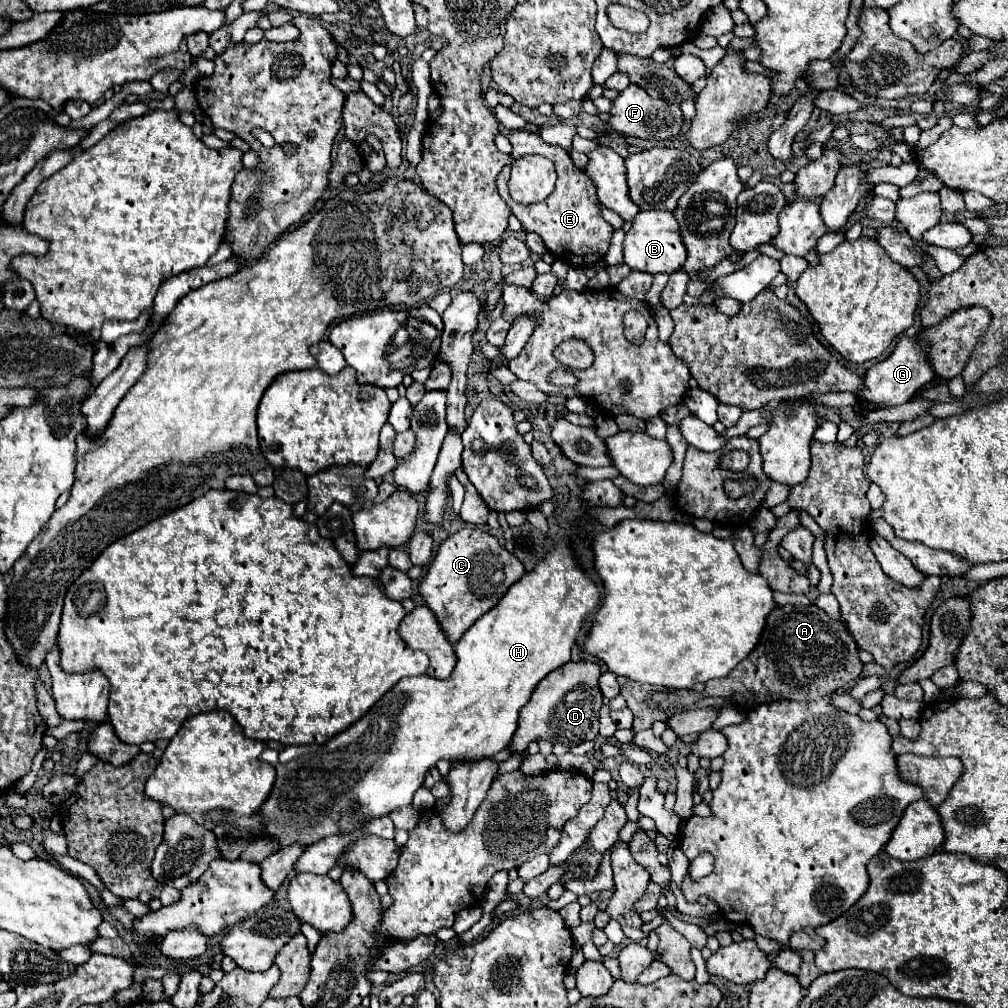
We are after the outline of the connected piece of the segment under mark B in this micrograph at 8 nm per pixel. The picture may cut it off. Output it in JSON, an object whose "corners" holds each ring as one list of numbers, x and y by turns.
{"corners":[[657,209,639,212,631,224,631,230,625,234,623,254,625,254,625,264,639,272,673,274,681,270,687,260,687,248,683,244,679,222,675,220,673,212]]}

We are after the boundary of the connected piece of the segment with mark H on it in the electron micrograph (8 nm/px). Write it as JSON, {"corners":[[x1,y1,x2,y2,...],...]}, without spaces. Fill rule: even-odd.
{"corners":[[563,538,559,540,551,550,549,554,539,562,535,564,535,568,531,572,527,572,521,580,517,580,509,590,507,594,499,600,497,608,489,610,483,618,479,618,463,636,461,640,455,644,455,654,457,654,457,666,455,670,451,672,449,678,445,680,439,680,439,678,431,678,427,674,421,674,421,676,415,676,415,678,403,678,401,682,397,682,393,686,393,690,389,690,361,720,357,720,357,724,353,724,353,728,347,728,347,732,331,738,323,750,319,754,305,754,305,756,299,756,287,764,277,764,277,782,271,790,271,796,269,800,263,804,261,808,261,814,263,814,263,822,269,824,269,834,273,834,275,838,281,840,281,846,287,846,287,844,293,844,293,842,301,842,301,844,315,844,331,834,341,834,341,832,349,832,353,830,363,818,377,818,377,816,387,816,391,814,393,810,397,808,403,808,403,806,409,806,413,802,413,794,415,790,423,784,425,780,425,772,437,764,439,758,447,758,447,760,479,760,483,756,491,758,495,756,497,752,501,752,513,738,515,730,517,730,517,720,519,720,519,710,523,708,523,704,527,704,527,700,531,698,531,692,535,690,535,686,539,684,539,680,543,680,549,672,553,672,555,668,563,666,565,662,571,660,571,648,575,646,575,638,583,626,583,620,591,614,591,610,599,604,599,598,601,598,601,592,597,588,597,584,585,574,585,570,579,566,579,562,575,560,575,552,571,548,571,542,569,538],[351,802,359,802,361,804,361,818,349,818,345,816,349,812,349,806]]}

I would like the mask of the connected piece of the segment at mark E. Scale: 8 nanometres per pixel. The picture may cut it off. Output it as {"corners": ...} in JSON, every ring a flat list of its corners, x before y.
{"corners":[[515,130,507,134,509,142,513,144,513,158,521,158,525,154,541,154,545,158,549,158,555,164,555,172,557,172,557,186,555,190,537,204,525,206,525,204,517,204,507,190,507,182,509,182,509,172,511,168,503,168,499,178,497,178,497,188,501,198,507,202,507,206,511,208,511,212,521,220,525,232,537,232,547,250,551,254,555,254,557,258,565,260,567,264,573,266,591,266,599,260,603,260,603,256,607,254,609,248,609,240,613,236,613,228,611,224,607,224,601,216,601,204,595,192,595,186,591,184,591,178,587,176,587,172,583,172,581,168,577,168,569,156,569,152,565,152,559,146,551,146,545,144,539,136,539,132,527,132,527,130]]}

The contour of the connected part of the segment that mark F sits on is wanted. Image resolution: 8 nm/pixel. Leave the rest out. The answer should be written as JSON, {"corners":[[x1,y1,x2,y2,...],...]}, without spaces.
{"corners":[[629,84,613,102,611,108,611,120,609,124,627,136,639,136,639,138,655,138,655,140,671,140,683,132,683,116,677,106,663,104,661,100,651,98,643,88,637,84]]}

